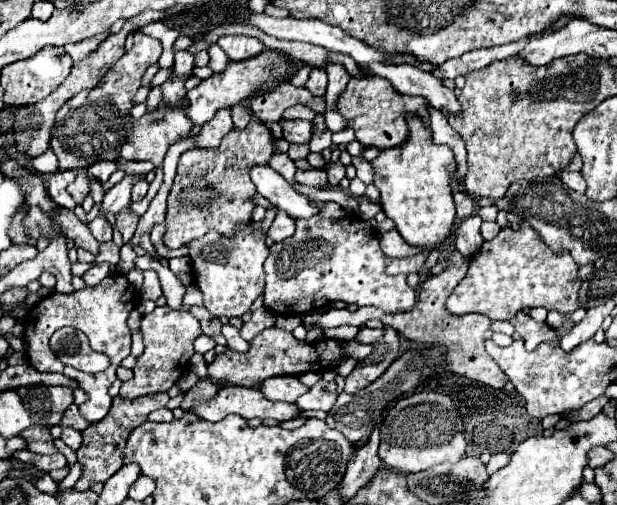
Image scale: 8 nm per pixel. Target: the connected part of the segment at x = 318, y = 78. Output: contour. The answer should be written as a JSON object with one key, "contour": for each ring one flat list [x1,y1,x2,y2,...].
{"contour":[[311,68,311,74,309,74,309,80,307,80,305,88,313,96,325,96,325,88,327,88,327,74,325,74,325,70]]}

